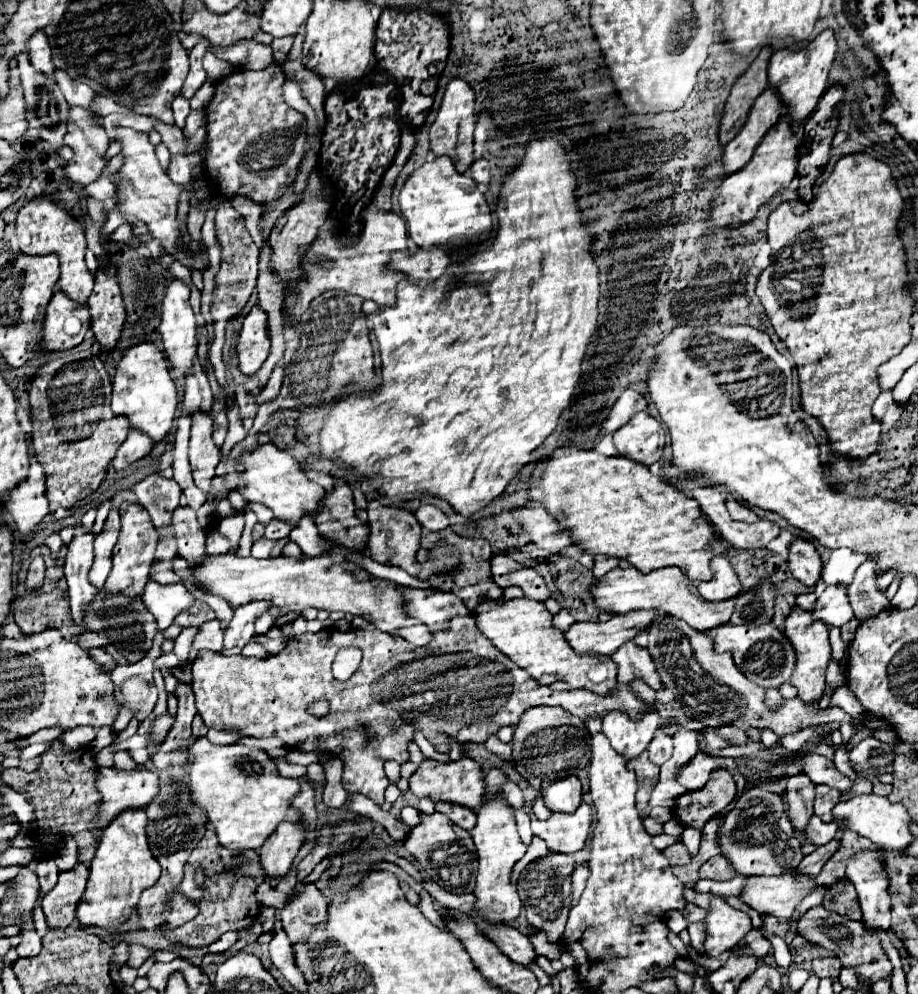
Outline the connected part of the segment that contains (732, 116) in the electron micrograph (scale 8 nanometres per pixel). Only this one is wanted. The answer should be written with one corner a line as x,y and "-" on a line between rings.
763,47
757,59
749,65
749,69
741,77
737,77
725,105
725,115
721,119
721,129
719,129
721,145
727,145
741,131
751,105
767,87
767,67
771,53
773,53
771,47

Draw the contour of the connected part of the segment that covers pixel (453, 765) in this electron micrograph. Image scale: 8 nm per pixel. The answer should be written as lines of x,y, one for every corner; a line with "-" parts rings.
463,755
457,761
449,761
449,763
441,763
435,759
425,759
417,771
411,775
409,779
409,791
417,797
431,797
431,801
437,799
447,799
451,803
459,803
459,805
467,805
473,811
479,809
481,803
481,795
483,795
483,775
481,775
481,767
467,755

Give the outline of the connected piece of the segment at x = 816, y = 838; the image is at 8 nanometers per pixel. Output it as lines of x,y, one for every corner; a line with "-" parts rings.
811,815
805,833
815,845
825,845
837,835
837,825
835,823
823,823
817,815

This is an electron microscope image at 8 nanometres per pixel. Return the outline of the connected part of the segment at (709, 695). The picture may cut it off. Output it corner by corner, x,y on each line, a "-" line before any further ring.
657,615
647,627
647,633
649,633
647,651
657,667
663,687
667,687
673,693
673,699
683,707
683,713
687,717
703,723
705,727
719,725
737,725
739,729
769,727
777,735
787,735
815,725
853,721
849,714
838,707
821,709
819,701
805,703
799,701
797,697
787,699
781,707
777,707
777,711
767,709
767,705
763,703
765,689
755,687
755,683
741,675
729,651
717,653
709,631
697,631
673,615

